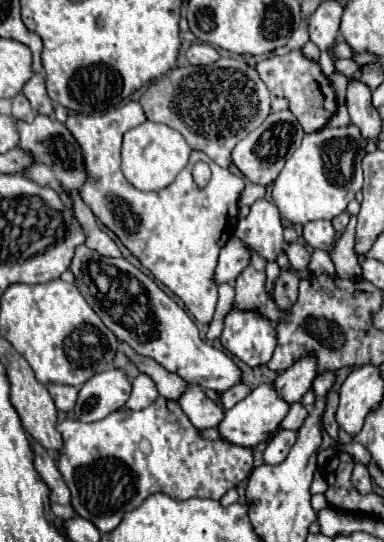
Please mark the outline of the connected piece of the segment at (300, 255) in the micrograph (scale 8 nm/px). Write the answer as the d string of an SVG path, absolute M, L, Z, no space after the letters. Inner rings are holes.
M290 242L286 248L286 256L288 256L290 264L294 266L294 270L306 270L306 266L310 262L310 252L300 242Z

